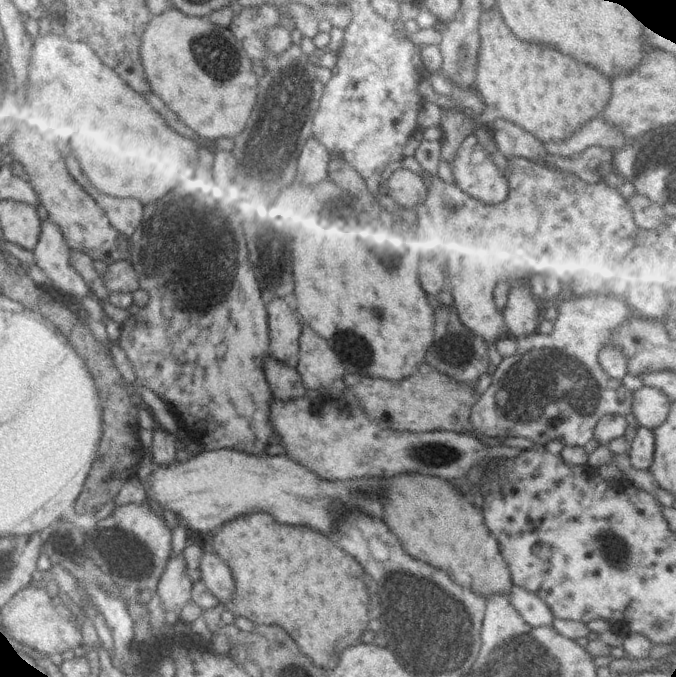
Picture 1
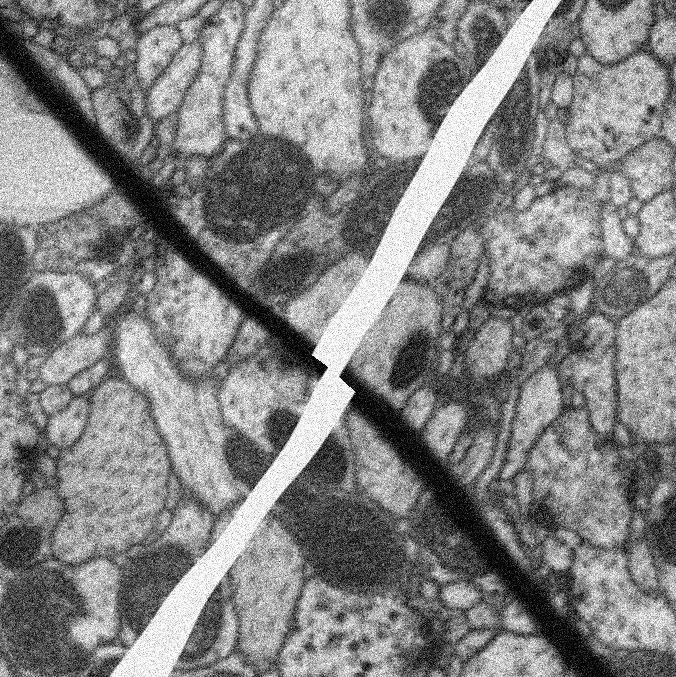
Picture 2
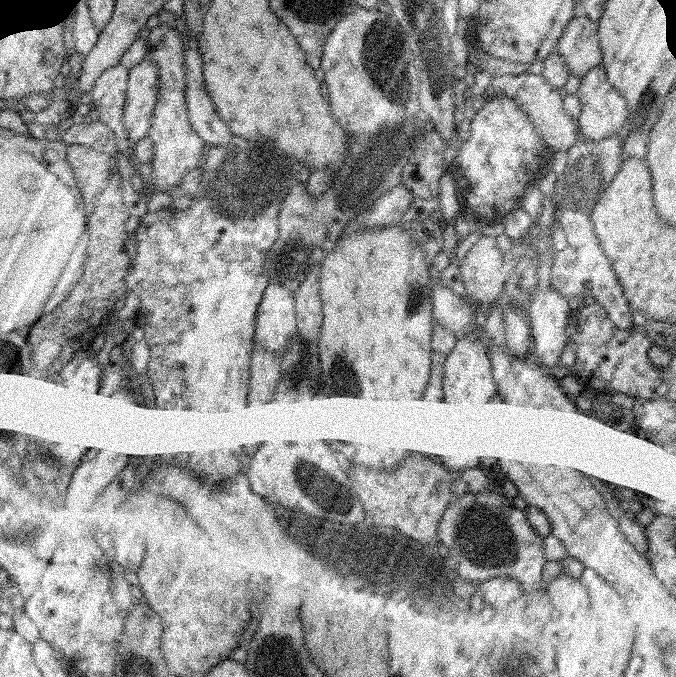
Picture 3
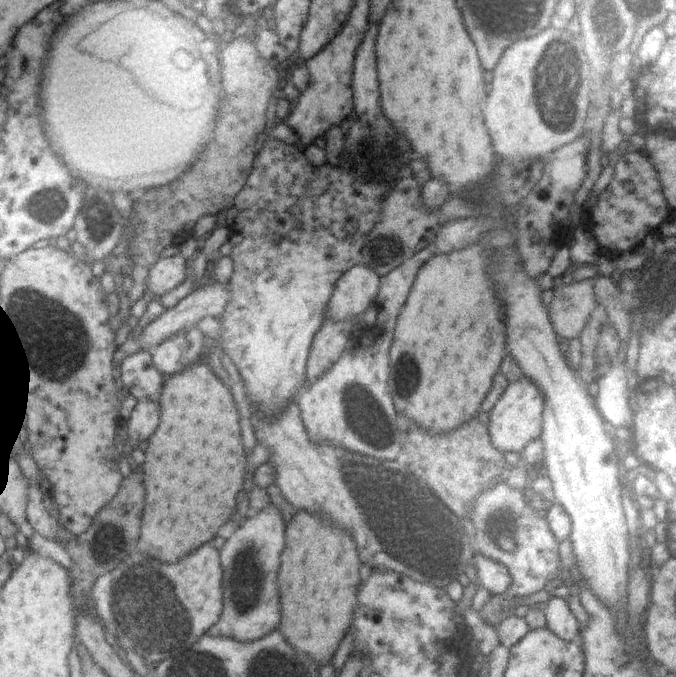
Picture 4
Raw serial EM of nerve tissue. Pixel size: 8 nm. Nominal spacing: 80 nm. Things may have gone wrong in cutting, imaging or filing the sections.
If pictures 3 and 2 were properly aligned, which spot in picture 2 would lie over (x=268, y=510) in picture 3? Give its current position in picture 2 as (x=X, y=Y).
(x=230, y=442)

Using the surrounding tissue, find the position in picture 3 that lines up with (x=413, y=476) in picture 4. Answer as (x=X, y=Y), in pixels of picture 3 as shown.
(x=383, y=526)

